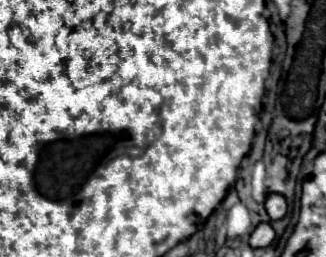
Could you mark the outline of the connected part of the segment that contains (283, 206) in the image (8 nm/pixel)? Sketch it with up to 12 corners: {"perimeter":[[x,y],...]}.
{"perimeter":[[268,194],[266,212],[280,220],[288,210],[282,194]]}

